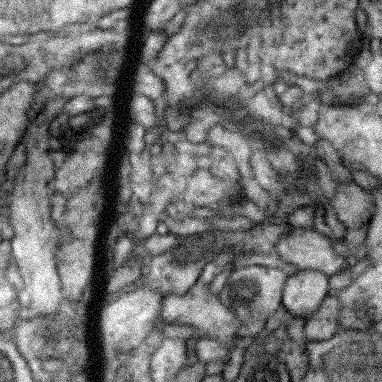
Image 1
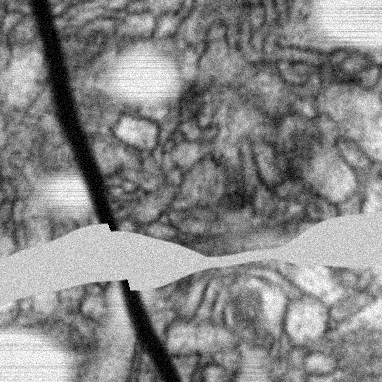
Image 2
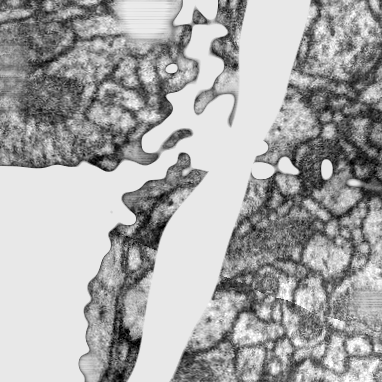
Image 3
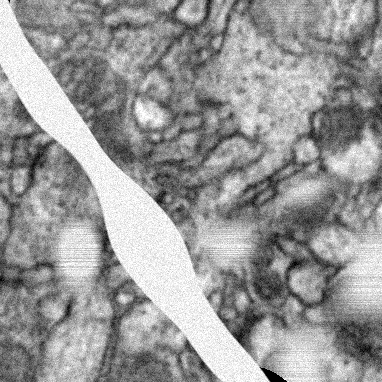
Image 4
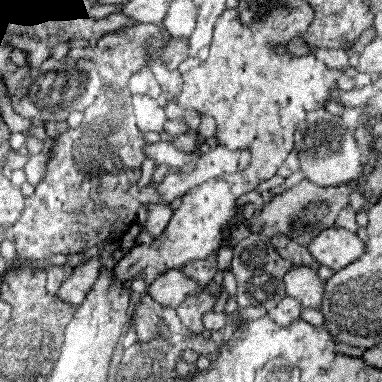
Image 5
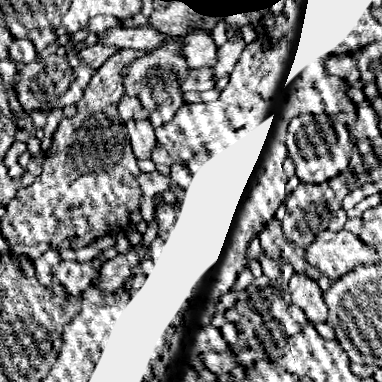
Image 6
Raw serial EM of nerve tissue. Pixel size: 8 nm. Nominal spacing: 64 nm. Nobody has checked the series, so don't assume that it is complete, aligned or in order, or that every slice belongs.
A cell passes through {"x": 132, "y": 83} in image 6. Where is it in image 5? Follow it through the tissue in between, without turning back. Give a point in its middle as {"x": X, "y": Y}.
{"x": 172, "y": 82}

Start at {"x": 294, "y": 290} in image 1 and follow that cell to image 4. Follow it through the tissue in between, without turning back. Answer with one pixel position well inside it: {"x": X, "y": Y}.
{"x": 307, "y": 280}

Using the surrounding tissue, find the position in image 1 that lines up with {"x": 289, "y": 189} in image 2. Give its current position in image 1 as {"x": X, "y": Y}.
{"x": 294, "y": 200}

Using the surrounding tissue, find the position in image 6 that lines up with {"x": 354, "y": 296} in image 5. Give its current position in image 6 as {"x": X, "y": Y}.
{"x": 363, "y": 306}

